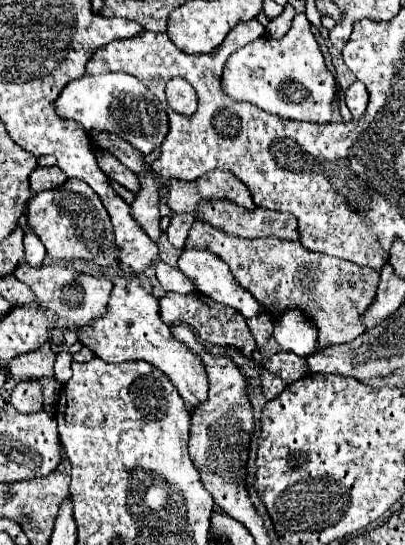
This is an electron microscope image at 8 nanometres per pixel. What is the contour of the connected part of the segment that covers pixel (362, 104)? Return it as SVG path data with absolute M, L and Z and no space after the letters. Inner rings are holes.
M355 81L347 91L345 91L345 105L349 107L353 119L359 119L369 103L369 93L361 81Z

